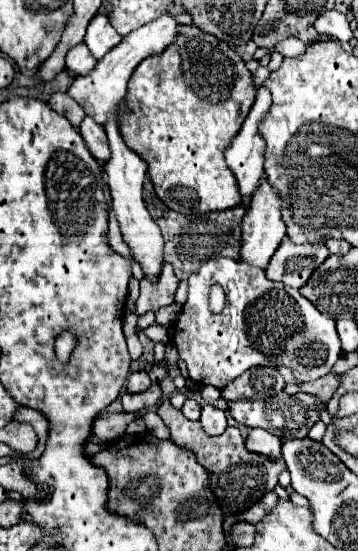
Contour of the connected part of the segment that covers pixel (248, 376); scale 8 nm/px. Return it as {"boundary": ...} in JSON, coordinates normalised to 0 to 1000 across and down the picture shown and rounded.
{"boundary":[[[715,664],[687,672],[654,693],[642,693],[620,708],[620,722],[631,730],[654,726],[743,726],[788,711],[799,701],[793,686],[771,668],[754,664]]]}

